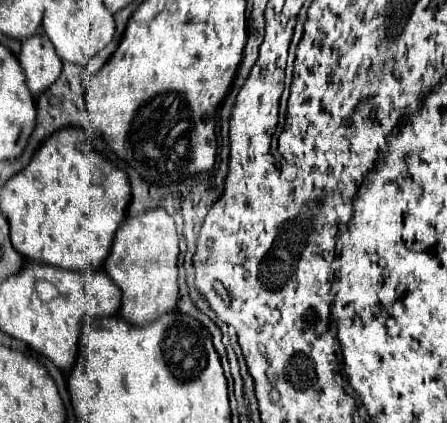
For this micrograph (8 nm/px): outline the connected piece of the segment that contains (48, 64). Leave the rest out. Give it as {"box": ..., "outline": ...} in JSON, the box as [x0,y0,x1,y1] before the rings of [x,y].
{"box":[19,33,63,97],"outline":[[[37,33],[25,41],[21,41],[19,63],[25,73],[25,83],[33,97],[41,95],[53,81],[61,75],[63,63],[55,53],[53,43],[43,33]]]}

